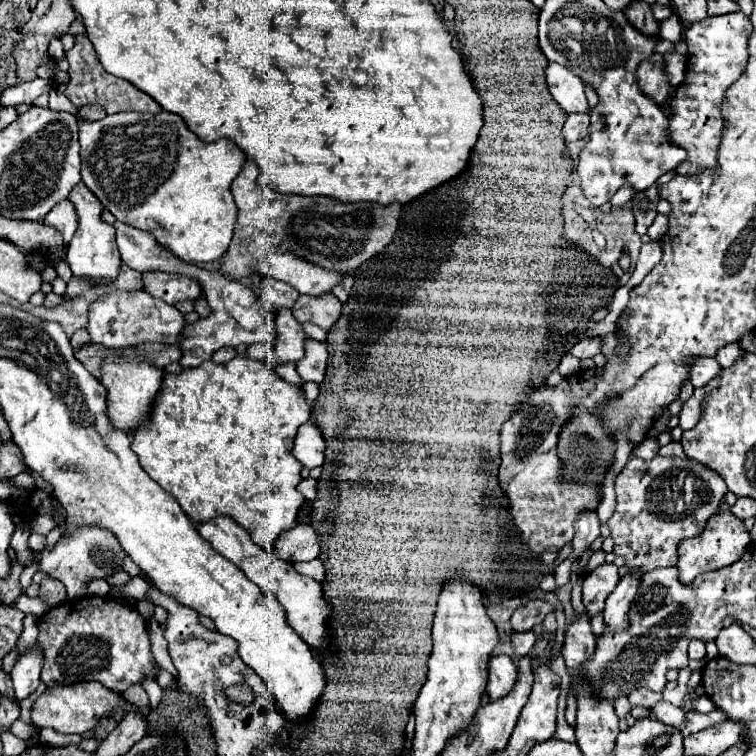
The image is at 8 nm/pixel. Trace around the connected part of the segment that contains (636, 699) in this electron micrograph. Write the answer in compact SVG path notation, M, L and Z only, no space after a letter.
M635 689L631 695L629 695L629 701L633 707L645 707L645 709L651 709L651 705L657 705L659 701L663 701L663 695L661 693L653 693L651 689Z

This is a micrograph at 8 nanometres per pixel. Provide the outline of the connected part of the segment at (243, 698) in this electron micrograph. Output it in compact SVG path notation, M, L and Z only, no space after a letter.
M241 685L241 687L229 687L229 689L225 689L225 693L227 693L227 697L231 701L237 701L237 703L249 703L251 697L253 697L251 689L245 687L245 685Z

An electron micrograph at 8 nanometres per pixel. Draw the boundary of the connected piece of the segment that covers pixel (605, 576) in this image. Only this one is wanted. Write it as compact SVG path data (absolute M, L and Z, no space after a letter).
M603 563L585 577L583 605L591 617L603 611L605 599L617 587L617 583L619 583L619 571L613 563Z

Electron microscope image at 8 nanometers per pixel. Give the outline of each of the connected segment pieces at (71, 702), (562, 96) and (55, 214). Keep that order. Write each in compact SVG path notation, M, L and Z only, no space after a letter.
M87 681L87 683L73 683L73 685L55 685L47 687L37 701L33 703L31 709L31 723L37 727L49 727L57 733L85 733L93 729L103 715L111 715L117 707L123 711L131 711L133 705L127 703L121 695L113 693L105 685L97 681Z
M549 63L545 69L547 87L553 99L565 109L567 113L589 113L587 97L583 81L569 69L557 63Z
M61 201L57 203L49 215L45 217L43 225L49 225L53 229L57 229L65 241L65 245L69 245L75 229L77 229L77 217L75 217L75 207L69 201Z

